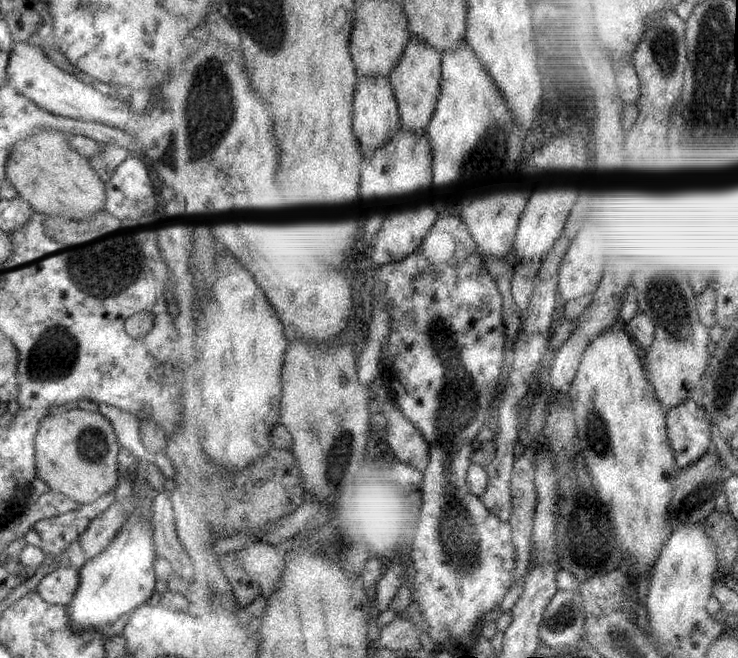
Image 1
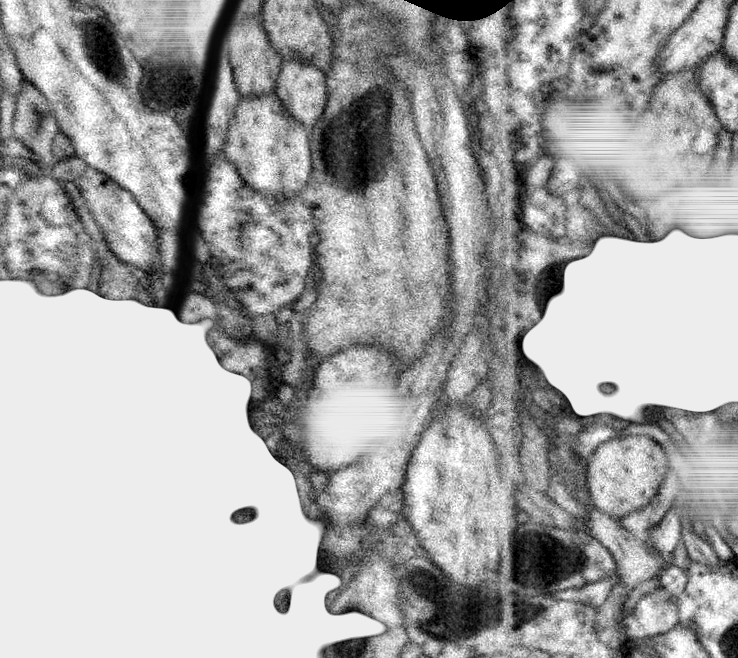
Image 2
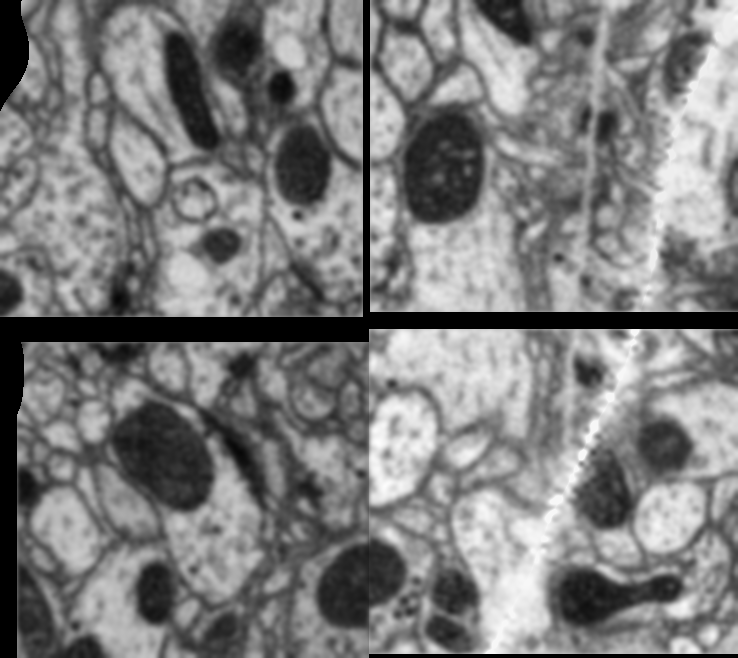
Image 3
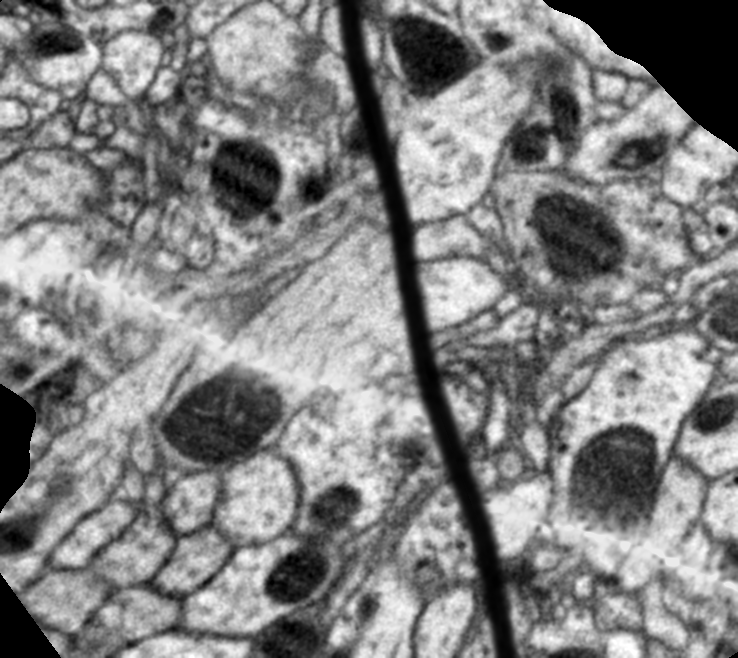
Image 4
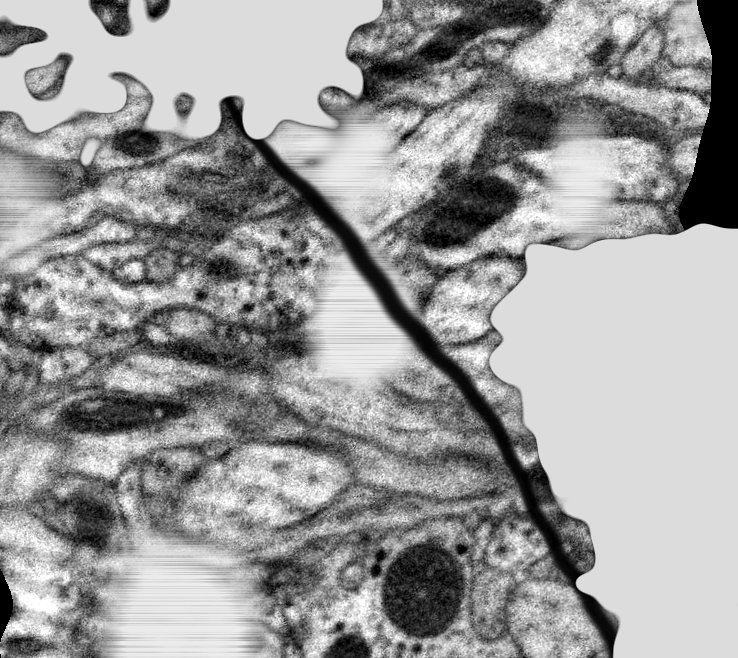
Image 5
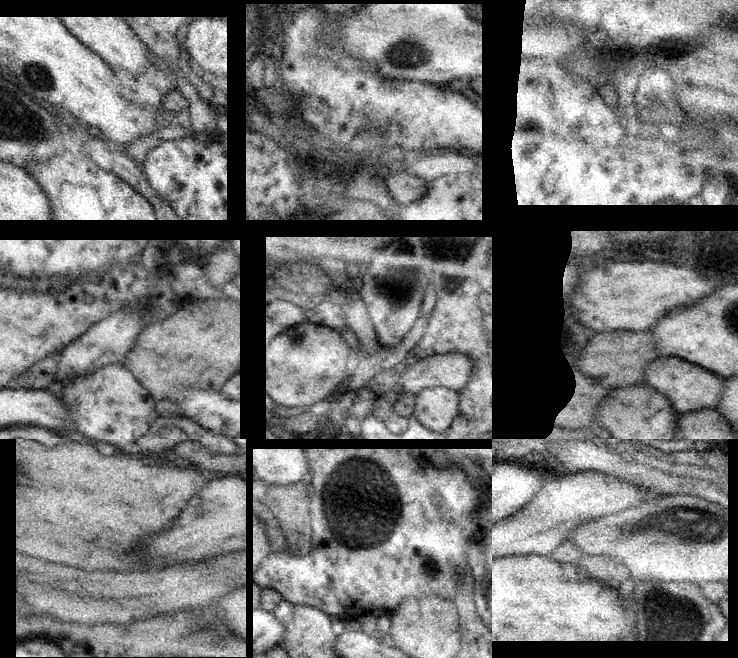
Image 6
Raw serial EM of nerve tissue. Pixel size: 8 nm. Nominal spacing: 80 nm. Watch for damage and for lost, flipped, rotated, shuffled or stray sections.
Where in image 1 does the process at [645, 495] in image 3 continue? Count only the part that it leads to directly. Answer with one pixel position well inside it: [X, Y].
[76, 451]

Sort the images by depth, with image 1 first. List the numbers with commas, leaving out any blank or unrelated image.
1, 5, 6, 2, 4, 3

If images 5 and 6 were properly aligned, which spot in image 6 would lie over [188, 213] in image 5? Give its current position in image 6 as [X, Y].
[338, 126]

